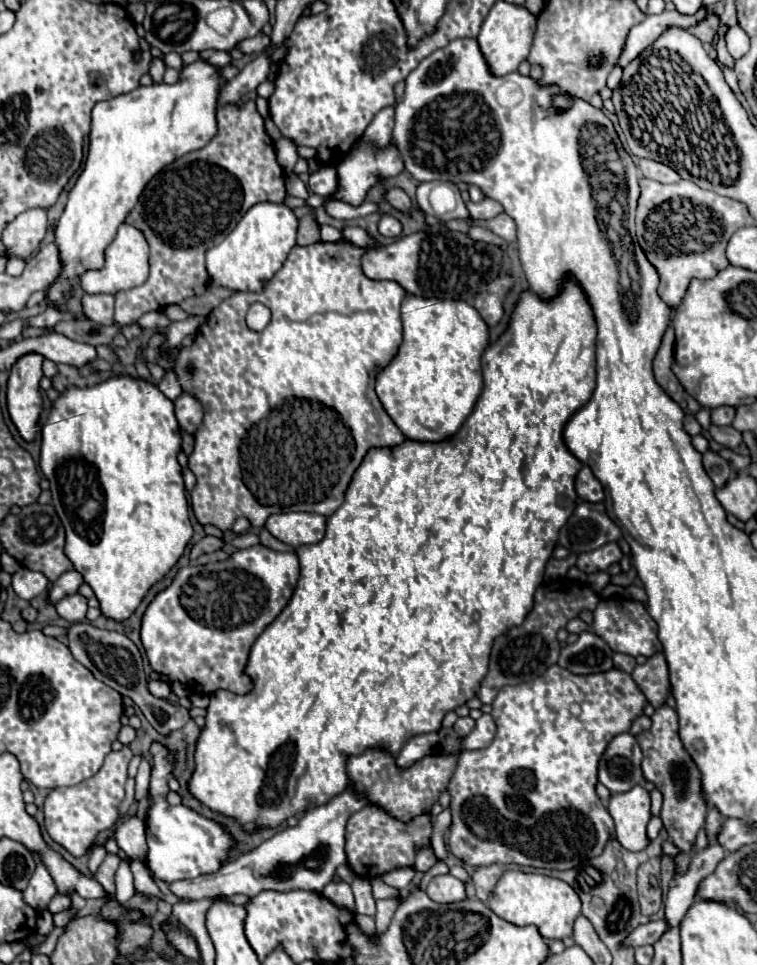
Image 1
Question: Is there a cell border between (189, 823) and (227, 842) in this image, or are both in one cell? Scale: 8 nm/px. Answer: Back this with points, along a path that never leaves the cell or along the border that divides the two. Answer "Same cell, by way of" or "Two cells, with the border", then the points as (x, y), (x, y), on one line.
Same cell, by way of (214, 852)

